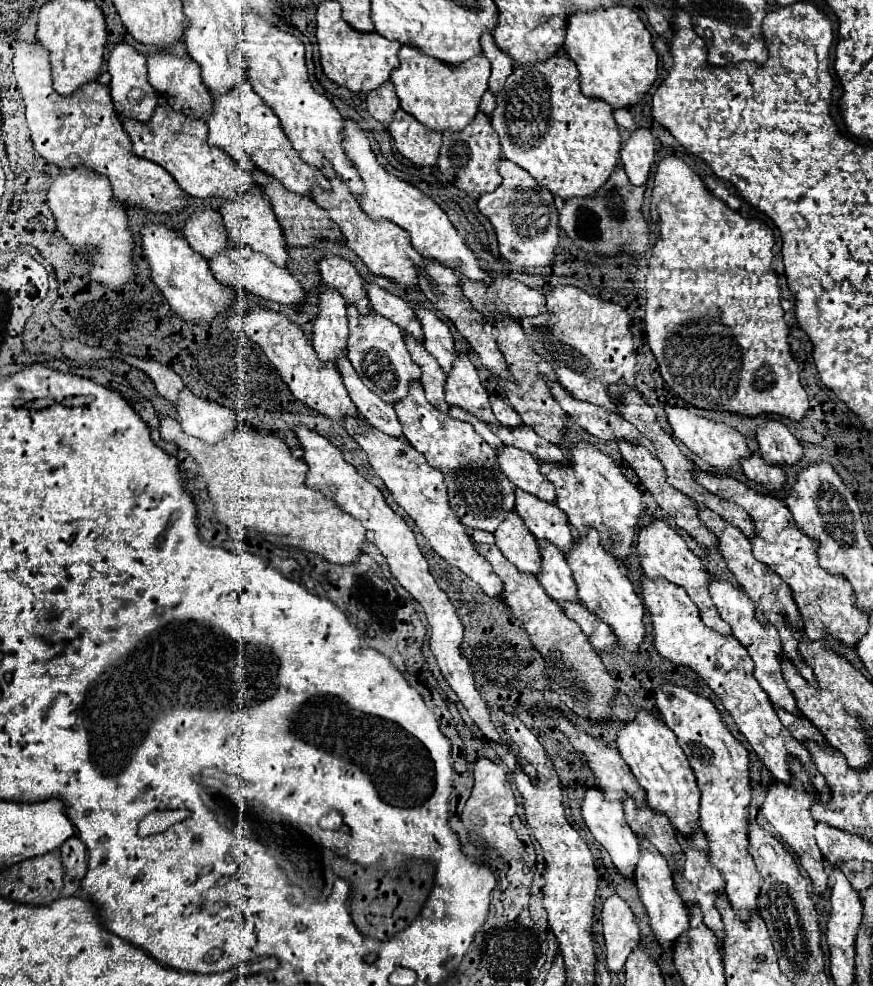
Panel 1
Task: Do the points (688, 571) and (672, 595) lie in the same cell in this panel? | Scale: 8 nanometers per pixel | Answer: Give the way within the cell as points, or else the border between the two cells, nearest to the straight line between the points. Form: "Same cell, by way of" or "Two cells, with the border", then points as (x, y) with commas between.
Two cells, with the border (643, 573), (646, 573), (648, 578), (651, 579), (666, 578), (668, 582), (684, 588), (688, 596), (694, 601), (694, 604), (698, 605), (703, 621)

